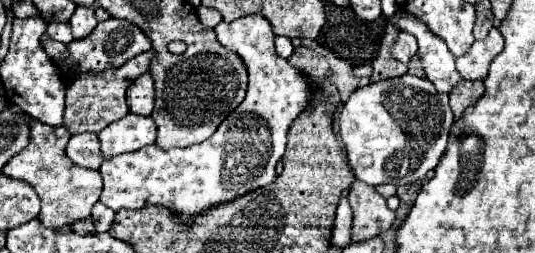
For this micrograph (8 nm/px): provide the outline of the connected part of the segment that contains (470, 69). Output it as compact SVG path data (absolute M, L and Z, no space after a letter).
M492 28L484 40L476 40L464 56L456 58L456 70L464 80L484 80L490 60L504 48L504 38L498 28Z

